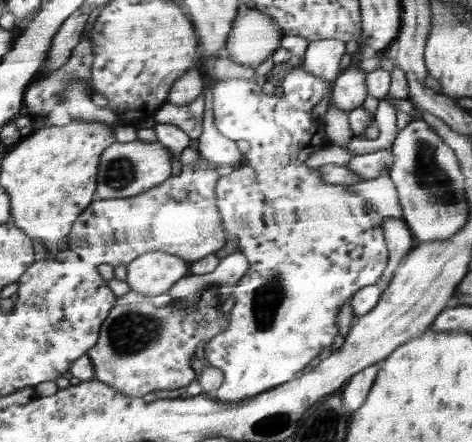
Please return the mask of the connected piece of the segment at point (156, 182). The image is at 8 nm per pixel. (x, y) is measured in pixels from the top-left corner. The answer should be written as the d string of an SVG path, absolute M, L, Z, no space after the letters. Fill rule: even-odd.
M136 139L131 142L113 144L101 156L101 181L96 193L96 201L135 198L169 181L173 177L172 157L175 157L175 153L159 141L146 143Z

